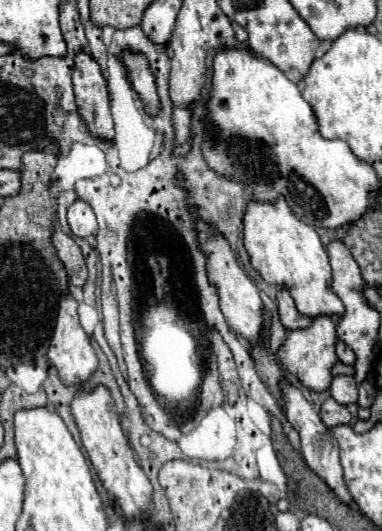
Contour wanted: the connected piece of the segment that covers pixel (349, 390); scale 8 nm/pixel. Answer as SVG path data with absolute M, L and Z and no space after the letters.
M347 375L333 377L329 391L331 391L331 397L341 405L349 405L357 401L357 383L353 377L347 377Z

